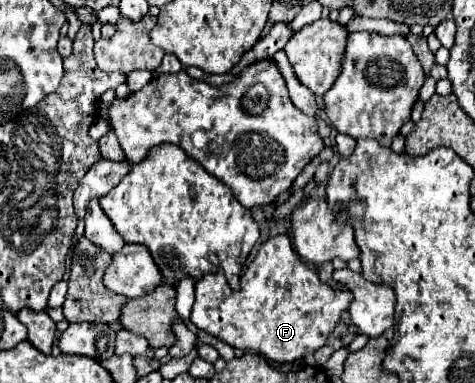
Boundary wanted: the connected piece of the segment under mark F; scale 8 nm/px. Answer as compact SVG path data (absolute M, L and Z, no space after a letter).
M282 234L260 246L256 258L240 278L238 292L226 284L222 272L206 274L196 284L190 320L196 328L234 348L256 352L272 364L286 364L322 348L352 300L350 292L332 290L322 284L316 270L302 262L290 238Z

